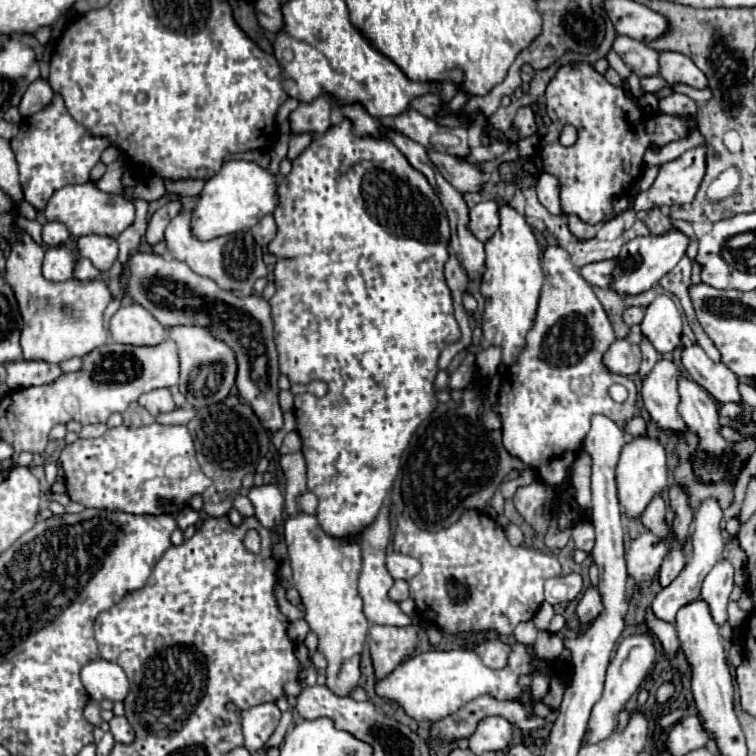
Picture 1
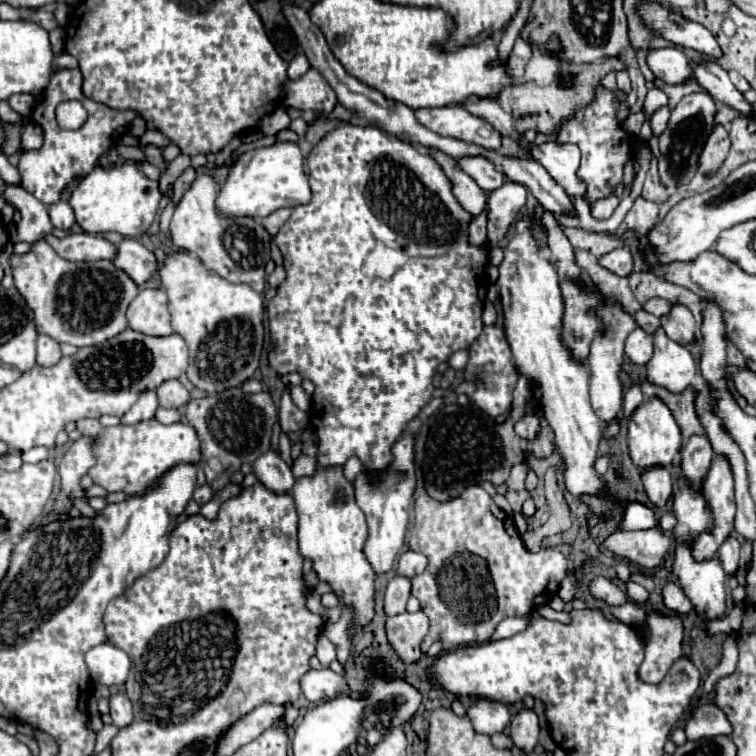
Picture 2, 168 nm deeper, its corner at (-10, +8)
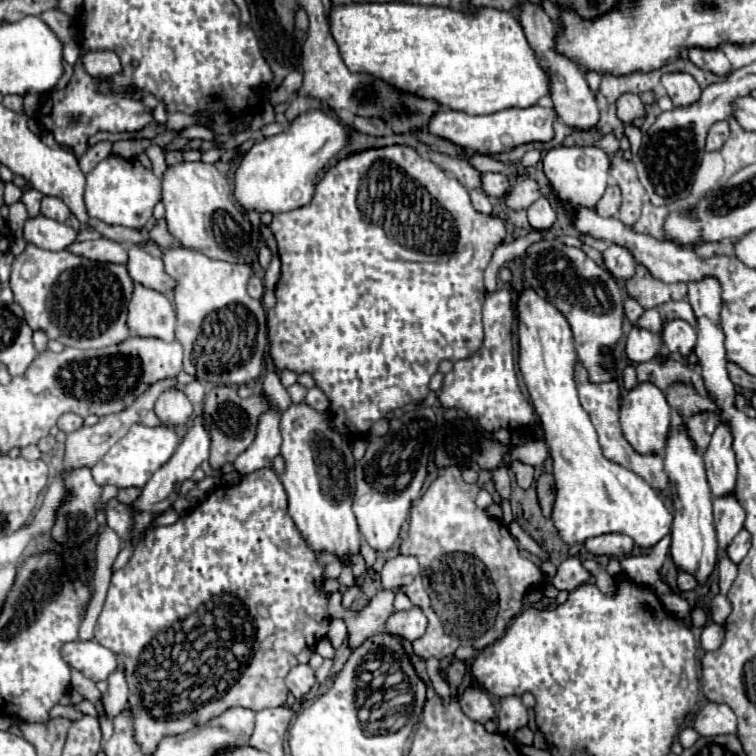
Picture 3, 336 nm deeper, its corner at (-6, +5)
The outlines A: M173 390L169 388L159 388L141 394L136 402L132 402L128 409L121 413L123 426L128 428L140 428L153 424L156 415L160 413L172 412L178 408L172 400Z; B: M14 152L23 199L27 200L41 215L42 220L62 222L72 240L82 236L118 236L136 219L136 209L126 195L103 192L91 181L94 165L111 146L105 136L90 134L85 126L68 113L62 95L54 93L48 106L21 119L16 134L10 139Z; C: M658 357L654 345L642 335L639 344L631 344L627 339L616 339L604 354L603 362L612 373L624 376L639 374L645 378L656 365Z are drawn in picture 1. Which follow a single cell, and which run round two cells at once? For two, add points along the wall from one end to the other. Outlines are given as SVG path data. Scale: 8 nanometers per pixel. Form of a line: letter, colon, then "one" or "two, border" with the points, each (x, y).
A: two, border (136, 401), (146, 409), (155, 416)
B: two, border (90, 181), (71, 183), (60, 187), (47, 200), (41, 214)
C: two, border (639, 344), (641, 362), (637, 373)

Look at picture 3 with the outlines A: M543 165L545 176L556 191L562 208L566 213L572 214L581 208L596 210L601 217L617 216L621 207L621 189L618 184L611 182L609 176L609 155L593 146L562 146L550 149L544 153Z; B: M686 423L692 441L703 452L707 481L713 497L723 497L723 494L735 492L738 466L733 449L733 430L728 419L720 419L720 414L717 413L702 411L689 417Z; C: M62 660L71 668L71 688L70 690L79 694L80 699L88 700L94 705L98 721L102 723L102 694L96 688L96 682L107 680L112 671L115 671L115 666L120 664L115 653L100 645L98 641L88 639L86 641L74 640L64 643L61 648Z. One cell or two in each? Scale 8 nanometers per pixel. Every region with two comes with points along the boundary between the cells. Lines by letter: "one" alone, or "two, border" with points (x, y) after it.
A: two, border (610, 181), (595, 204), (596, 209)
B: two, border (720, 419), (715, 425), (710, 440), (703, 451)
C: two, border (71, 670), (79, 670), (95, 682)

